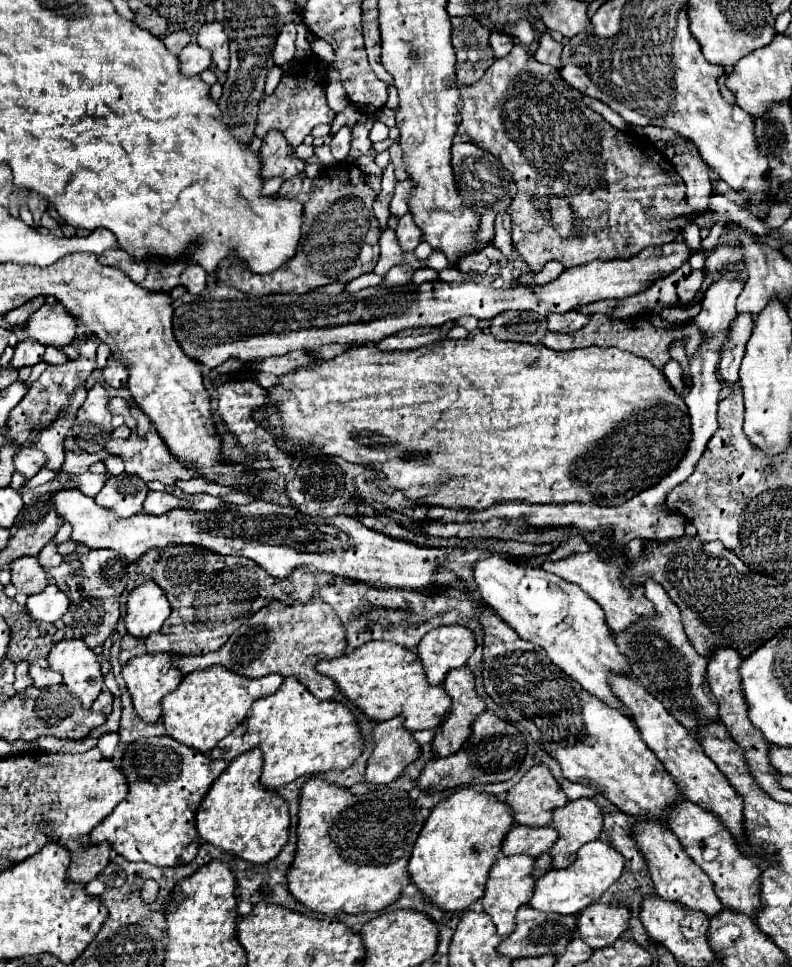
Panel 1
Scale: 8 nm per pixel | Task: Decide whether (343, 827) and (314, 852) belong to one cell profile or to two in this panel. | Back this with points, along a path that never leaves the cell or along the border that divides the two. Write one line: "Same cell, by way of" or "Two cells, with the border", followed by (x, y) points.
Same cell, by way of (323, 828), (311, 843)

